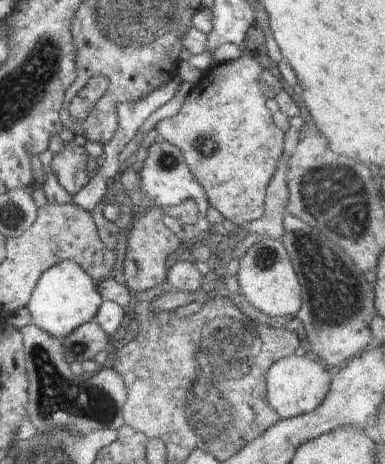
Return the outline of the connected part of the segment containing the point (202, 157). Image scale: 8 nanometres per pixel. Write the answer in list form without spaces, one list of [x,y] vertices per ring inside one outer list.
[[[246,54],[211,65],[200,82],[190,89],[178,113],[160,120],[155,127],[166,142],[180,150],[192,176],[206,191],[209,204],[238,228],[262,218],[266,188],[284,150],[284,132],[274,124],[273,114],[266,107],[267,98],[258,84],[263,71],[256,57]]]

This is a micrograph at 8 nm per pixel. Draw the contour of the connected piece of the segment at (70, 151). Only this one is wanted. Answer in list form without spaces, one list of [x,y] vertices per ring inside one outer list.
[[[74,141],[68,142],[64,144],[62,152],[54,154],[47,169],[52,170],[56,180],[68,194],[75,195],[90,180],[86,168],[88,156],[84,147],[77,145]]]

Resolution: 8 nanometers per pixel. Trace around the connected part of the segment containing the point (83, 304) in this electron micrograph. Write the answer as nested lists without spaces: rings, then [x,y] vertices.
[[[64,260],[50,266],[37,280],[27,304],[32,324],[36,324],[40,330],[48,332],[54,338],[66,338],[78,326],[95,318],[104,301],[96,286],[97,283],[90,275],[74,261]]]

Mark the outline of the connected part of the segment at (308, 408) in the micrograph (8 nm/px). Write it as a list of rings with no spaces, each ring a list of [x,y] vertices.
[[[311,354],[292,355],[277,360],[267,374],[267,400],[282,419],[288,419],[316,410],[330,390],[331,378],[324,364]]]

